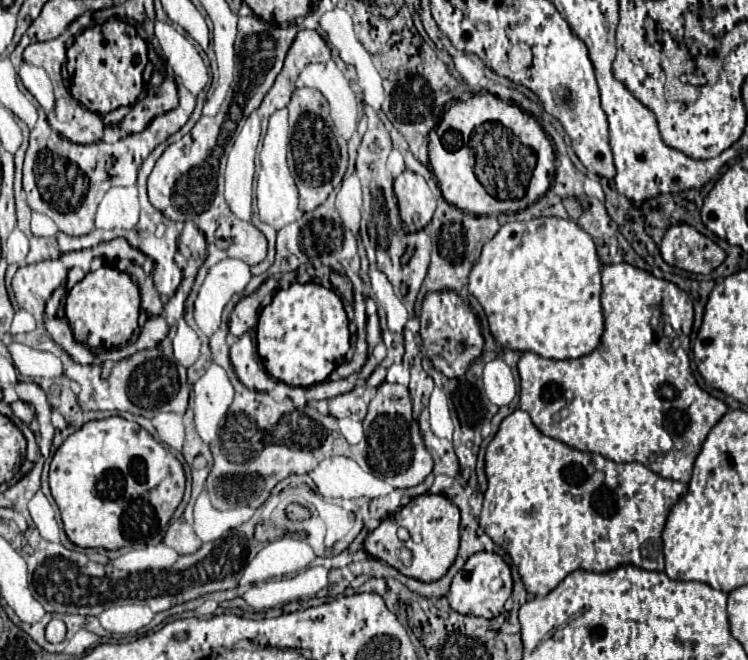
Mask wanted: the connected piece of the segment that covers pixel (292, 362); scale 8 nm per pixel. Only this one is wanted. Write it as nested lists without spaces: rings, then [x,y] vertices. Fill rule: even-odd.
[[[294,282],[288,290],[278,290],[262,310],[256,330],[260,360],[270,376],[288,386],[314,386],[328,380],[350,348],[348,318],[338,294],[320,284]]]

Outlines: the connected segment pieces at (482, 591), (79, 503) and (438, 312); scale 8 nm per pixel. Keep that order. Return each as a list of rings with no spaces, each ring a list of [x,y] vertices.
[[[476,552],[466,560],[464,568],[452,578],[448,602],[452,610],[456,610],[458,614],[496,618],[504,610],[504,604],[510,598],[510,594],[512,594],[512,574],[504,558],[494,552]]]
[[[120,416],[84,424],[78,432],[66,438],[50,464],[50,490],[56,506],[60,508],[64,532],[68,540],[80,548],[118,550],[134,544],[148,544],[170,522],[182,502],[184,484],[186,476],[178,458],[156,442],[140,424]]]
[[[432,292],[424,298],[420,310],[420,338],[426,356],[448,378],[462,378],[470,364],[482,354],[484,338],[480,330],[480,322],[476,320],[470,306],[464,304],[462,298],[454,292]]]

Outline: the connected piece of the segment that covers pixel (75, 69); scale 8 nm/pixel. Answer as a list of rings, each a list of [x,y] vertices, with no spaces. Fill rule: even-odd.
[[[108,20],[80,32],[68,48],[68,74],[72,74],[72,96],[96,114],[108,114],[120,106],[132,106],[144,88],[142,72],[148,64],[146,42],[138,36],[136,28]]]

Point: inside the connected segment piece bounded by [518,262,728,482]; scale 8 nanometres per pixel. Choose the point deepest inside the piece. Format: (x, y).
(634, 399)

